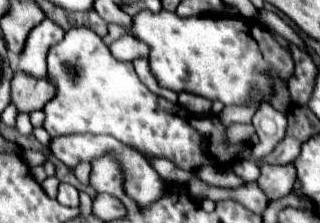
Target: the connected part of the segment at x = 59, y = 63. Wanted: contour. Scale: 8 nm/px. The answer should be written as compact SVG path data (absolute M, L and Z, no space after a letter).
M83 26L67 30L65 38L49 48L49 52L47 52L47 72L49 72L49 78L53 78L55 88L57 88L55 98L51 102L47 102L45 108L43 108L43 112L45 112L43 128L49 132L49 136L65 136L65 134L79 134L79 132L109 134L109 136L117 138L119 142L135 146L137 150L141 150L149 158L151 156L167 158L177 168L187 170L187 172L191 172L191 170L195 170L203 164L229 164L231 158L237 158L239 150L245 144L227 146L225 144L225 130L227 130L229 124L249 124L253 114L261 106L261 102L257 102L257 98L261 98L261 94L253 94L253 104L249 104L249 106L225 106L223 112L213 120L189 116L181 106L171 104L165 98L159 98L157 94L153 94L137 78L137 72L135 72L131 62L115 60L109 52L107 44L103 44L103 40L93 30L83 28Z

